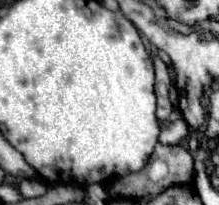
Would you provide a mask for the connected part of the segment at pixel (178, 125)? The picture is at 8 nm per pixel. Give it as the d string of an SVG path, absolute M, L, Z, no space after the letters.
M175 120L169 128L161 130L159 142L181 142L183 138L187 138L187 134L189 134L187 122L185 120Z

